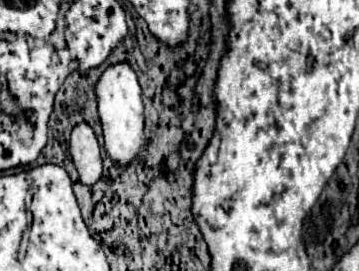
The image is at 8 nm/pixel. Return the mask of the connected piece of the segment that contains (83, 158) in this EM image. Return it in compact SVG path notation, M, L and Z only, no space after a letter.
M81 122L71 132L69 152L73 158L73 164L79 172L81 184L95 184L101 178L101 154L99 154L99 142L87 122Z

